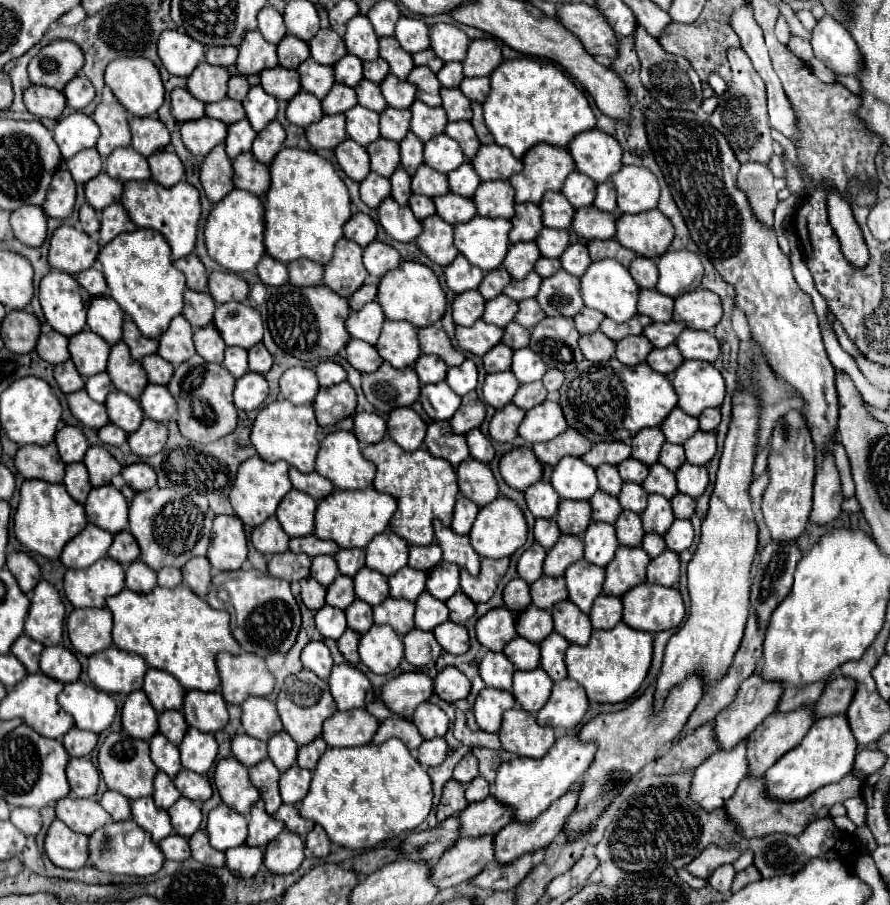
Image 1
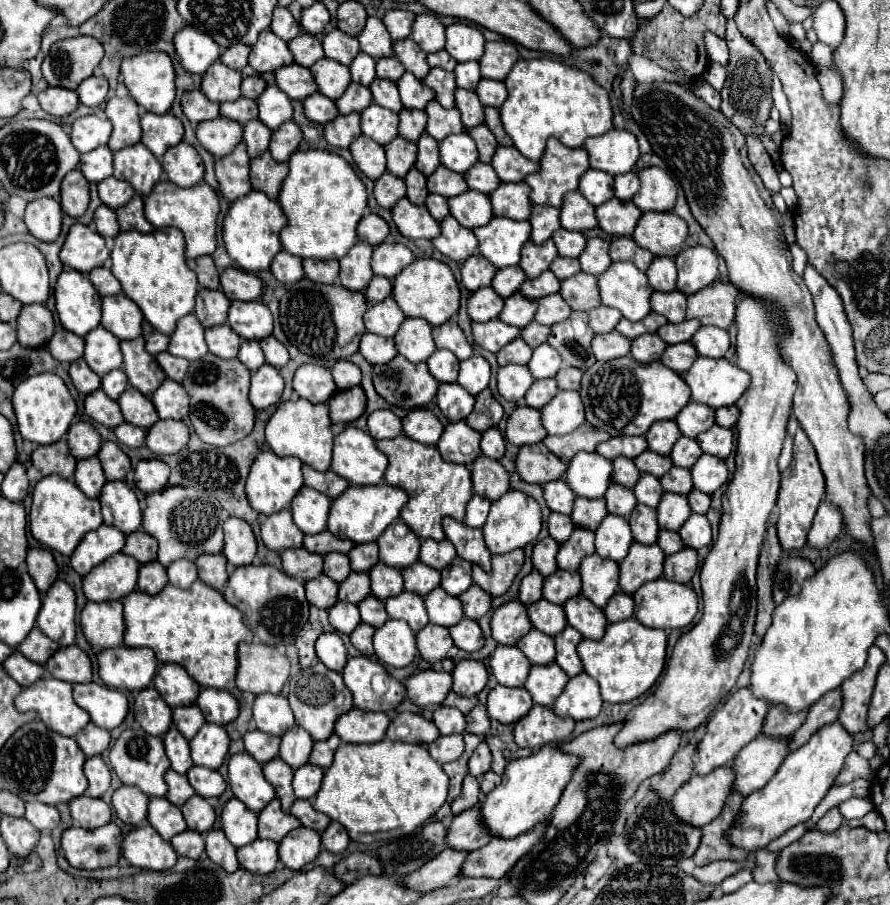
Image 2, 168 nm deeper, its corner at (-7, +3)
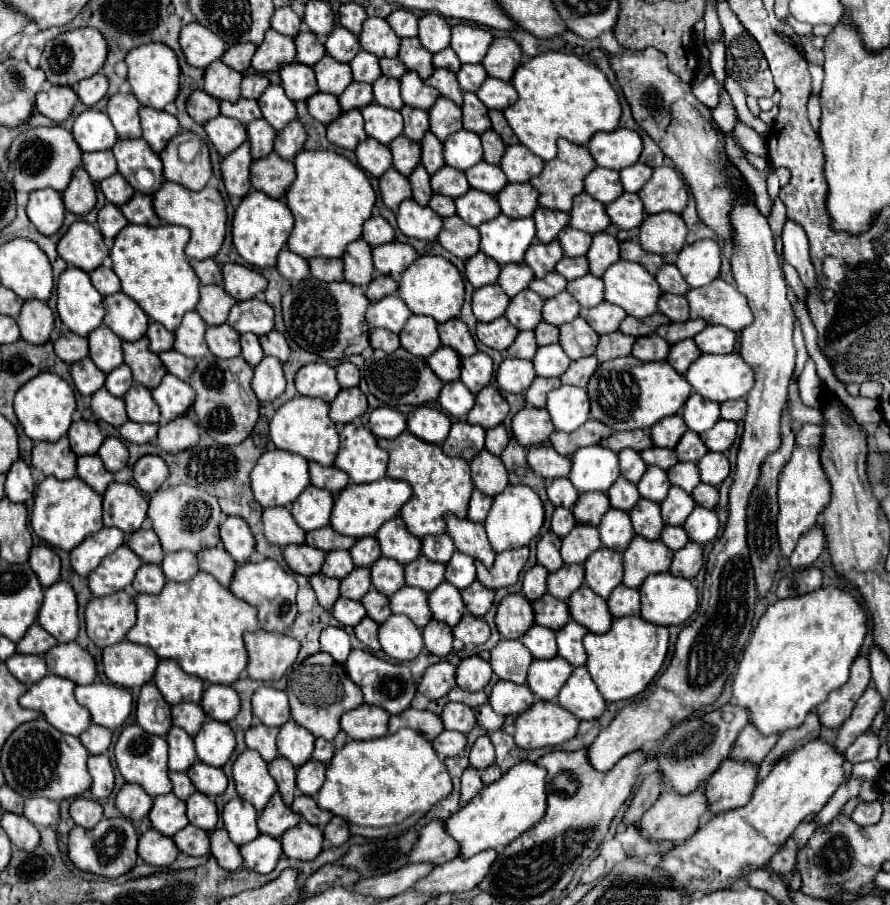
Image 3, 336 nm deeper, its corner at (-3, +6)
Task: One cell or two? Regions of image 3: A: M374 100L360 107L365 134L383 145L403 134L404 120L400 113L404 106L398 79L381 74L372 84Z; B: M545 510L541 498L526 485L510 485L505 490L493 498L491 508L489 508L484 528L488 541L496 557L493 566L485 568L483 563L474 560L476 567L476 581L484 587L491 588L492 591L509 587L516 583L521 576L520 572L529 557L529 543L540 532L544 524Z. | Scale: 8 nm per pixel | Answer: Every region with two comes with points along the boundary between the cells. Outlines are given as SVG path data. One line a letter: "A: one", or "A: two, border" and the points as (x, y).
A: two, border (373, 100), (384, 106), (399, 110)
B: two, border (527, 546), (502, 550), (496, 554)

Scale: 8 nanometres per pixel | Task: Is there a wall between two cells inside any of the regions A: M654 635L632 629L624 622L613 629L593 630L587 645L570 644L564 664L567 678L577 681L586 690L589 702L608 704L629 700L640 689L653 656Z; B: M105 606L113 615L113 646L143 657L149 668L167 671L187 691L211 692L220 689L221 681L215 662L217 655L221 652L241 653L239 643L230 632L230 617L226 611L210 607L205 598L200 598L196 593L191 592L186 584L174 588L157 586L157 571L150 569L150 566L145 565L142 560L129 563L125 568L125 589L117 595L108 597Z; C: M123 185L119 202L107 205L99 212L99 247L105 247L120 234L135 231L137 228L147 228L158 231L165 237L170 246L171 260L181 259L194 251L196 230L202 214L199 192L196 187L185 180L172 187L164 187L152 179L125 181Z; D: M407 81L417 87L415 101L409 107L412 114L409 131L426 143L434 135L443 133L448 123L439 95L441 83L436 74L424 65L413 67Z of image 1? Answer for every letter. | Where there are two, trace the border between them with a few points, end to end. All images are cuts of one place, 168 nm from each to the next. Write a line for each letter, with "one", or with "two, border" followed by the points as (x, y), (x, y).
A: one
B: two, border (157, 586), (146, 593), (125, 589)
C: two, border (119, 201), (127, 217), (136, 228)
D: two, border (415, 100), (421, 100), (431, 106), (440, 106)

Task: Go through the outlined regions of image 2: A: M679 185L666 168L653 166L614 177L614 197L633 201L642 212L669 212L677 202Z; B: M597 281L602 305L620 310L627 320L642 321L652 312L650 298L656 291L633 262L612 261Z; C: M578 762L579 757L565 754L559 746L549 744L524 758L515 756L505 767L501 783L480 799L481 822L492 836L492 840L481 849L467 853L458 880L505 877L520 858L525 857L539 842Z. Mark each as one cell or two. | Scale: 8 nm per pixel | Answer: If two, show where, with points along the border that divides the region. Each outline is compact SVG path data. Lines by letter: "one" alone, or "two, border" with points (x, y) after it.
A: two, border (637, 170), (636, 173), (640, 186), (632, 196), (632, 200)
B: one
C: two, border (546, 822), (532, 828), (528, 832), (509, 839), (503, 837), (494, 837), (492, 839)

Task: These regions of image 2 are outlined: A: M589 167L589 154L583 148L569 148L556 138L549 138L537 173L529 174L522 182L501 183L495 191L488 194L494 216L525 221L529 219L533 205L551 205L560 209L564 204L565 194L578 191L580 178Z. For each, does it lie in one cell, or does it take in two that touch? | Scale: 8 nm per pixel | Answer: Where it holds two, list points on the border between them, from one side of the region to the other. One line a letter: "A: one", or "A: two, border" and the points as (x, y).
A: two, border (524, 180), (530, 190), (529, 198), (534, 204)

